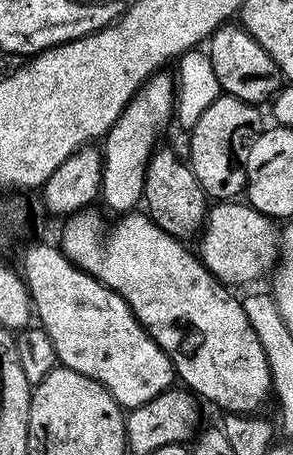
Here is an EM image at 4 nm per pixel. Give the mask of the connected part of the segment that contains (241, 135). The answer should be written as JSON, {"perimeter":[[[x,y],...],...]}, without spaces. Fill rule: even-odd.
{"perimeter":[[[221,94],[190,129],[189,163],[206,197],[217,202],[232,201],[244,193],[248,182],[244,161],[239,152],[249,148],[260,129],[259,114],[256,110],[258,109],[252,103]]]}

